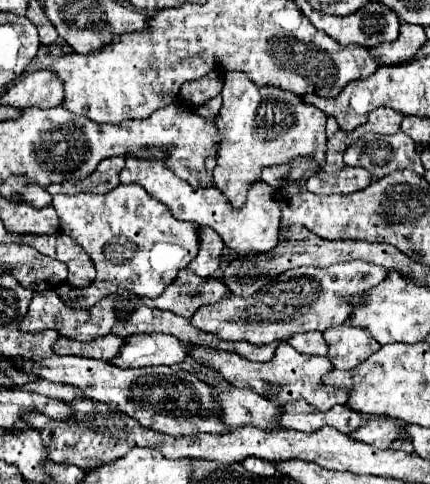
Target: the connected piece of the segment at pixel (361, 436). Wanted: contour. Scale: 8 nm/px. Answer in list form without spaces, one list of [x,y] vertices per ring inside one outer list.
[[[379,416],[369,420],[365,426],[351,432],[349,436],[355,436],[355,440],[377,446],[377,448],[389,448],[391,442],[399,436],[399,432],[401,432],[401,424],[397,420]]]

